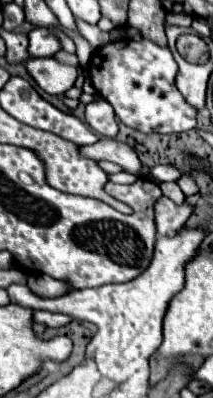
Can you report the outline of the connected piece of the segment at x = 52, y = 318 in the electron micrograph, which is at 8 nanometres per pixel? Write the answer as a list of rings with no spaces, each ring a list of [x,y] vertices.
[[[35,311],[33,313],[33,321],[35,323],[43,323],[47,327],[63,327],[69,321],[73,321],[71,317],[63,315],[63,313],[51,313],[51,311]]]

